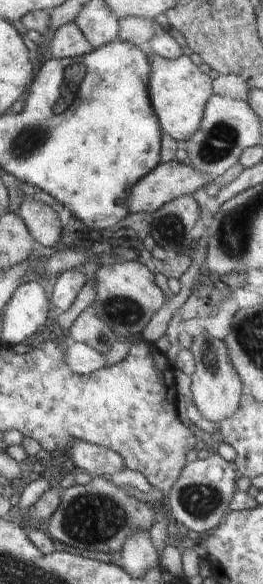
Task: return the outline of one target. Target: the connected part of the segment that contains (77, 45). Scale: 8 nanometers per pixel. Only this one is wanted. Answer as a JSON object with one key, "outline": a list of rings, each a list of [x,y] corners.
{"outline":[[[74,21],[62,25],[52,35],[47,49],[51,57],[57,59],[78,58],[93,51],[87,37],[83,35],[82,30],[75,25]]]}

